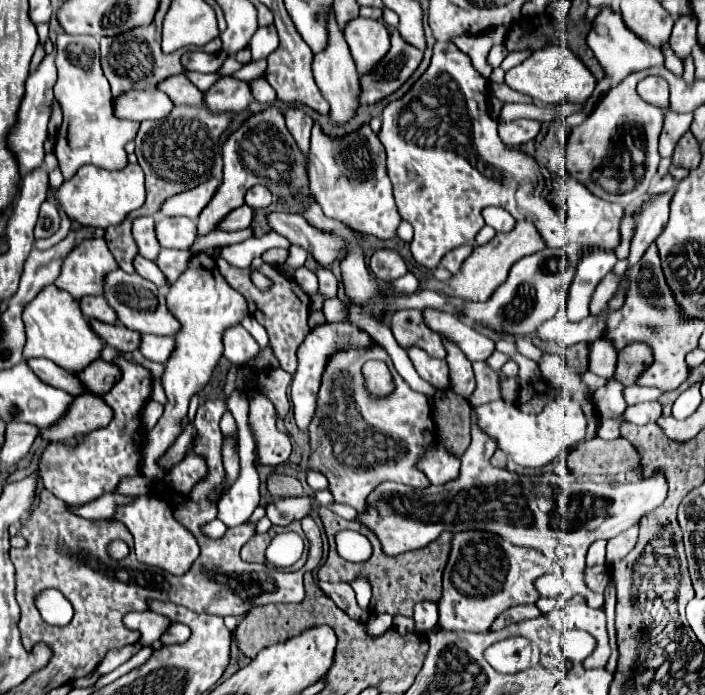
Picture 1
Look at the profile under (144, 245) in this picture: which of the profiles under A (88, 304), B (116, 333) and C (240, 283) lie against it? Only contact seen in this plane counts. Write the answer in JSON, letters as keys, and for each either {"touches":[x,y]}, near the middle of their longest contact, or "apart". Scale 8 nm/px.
{"A":"apart","B":"apart","C":"apart"}

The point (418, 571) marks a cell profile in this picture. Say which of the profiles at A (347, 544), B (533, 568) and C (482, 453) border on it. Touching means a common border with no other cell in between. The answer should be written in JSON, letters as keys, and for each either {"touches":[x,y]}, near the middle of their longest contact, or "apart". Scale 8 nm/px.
{"A":{"touches":[363,535]},"B":{"touches":[445,566]},"C":{"touches":[403,552]}}

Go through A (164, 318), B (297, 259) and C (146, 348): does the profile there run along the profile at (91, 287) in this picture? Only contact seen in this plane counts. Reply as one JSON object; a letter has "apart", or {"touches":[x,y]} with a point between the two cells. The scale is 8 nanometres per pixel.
{"A":{"touches":[105,279]},"B":"apart","C":"apart"}

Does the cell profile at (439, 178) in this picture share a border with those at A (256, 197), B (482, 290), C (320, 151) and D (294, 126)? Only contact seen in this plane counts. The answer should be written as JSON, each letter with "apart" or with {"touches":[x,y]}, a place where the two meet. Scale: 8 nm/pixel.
{"A":"apart","B":{"touches":[535,229]},"C":{"touches":[389,177]},"D":"apart"}

